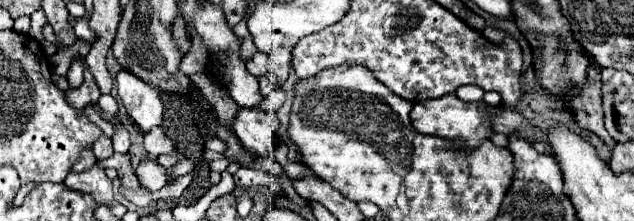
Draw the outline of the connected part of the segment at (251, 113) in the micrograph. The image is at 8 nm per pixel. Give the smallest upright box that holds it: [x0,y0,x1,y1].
[232,107,278,157]

